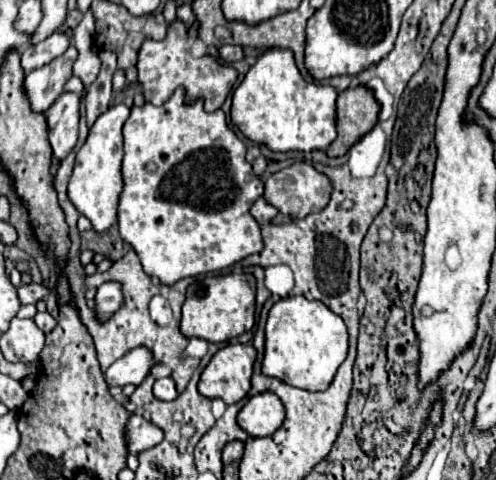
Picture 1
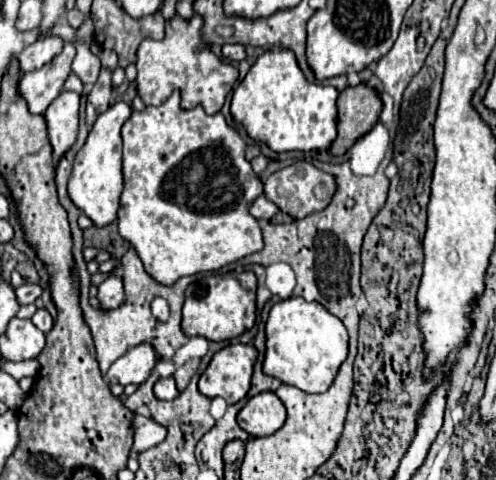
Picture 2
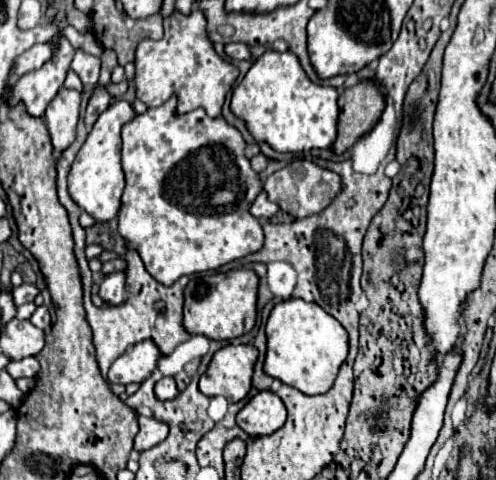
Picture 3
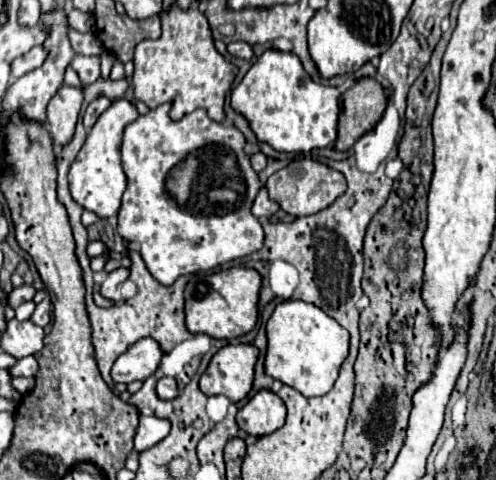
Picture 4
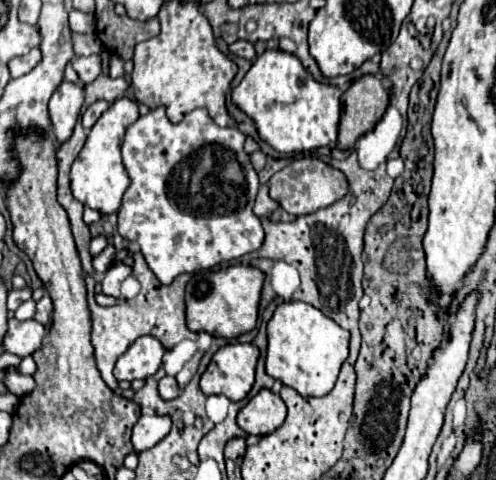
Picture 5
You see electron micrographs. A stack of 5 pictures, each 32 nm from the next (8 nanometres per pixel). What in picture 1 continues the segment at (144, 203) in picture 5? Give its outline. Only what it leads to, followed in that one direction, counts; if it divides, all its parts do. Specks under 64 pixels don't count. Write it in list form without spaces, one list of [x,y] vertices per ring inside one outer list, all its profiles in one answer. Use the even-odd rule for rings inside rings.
[[[178,88],[162,106],[152,106],[152,104],[144,104],[142,108],[132,108],[130,118],[124,124],[124,162],[122,162],[122,176],[124,176],[124,190],[120,194],[120,204],[118,204],[118,226],[120,226],[120,236],[136,250],[144,272],[148,276],[156,276],[162,284],[176,284],[180,278],[186,276],[196,276],[196,274],[204,274],[204,272],[216,272],[222,270],[250,254],[256,254],[262,250],[262,236],[260,236],[260,226],[258,222],[252,218],[250,214],[250,206],[262,196],[264,192],[264,184],[262,180],[252,172],[250,162],[246,162],[246,146],[244,142],[236,136],[236,132],[226,124],[224,112],[216,110],[212,114],[204,112],[202,102],[196,102],[192,106],[188,106],[184,102],[184,90]]]

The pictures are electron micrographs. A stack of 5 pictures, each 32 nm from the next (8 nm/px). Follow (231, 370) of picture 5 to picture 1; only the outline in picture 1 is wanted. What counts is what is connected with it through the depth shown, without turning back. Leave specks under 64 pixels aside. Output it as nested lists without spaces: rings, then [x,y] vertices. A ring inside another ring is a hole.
[[[228,344],[220,348],[200,376],[198,390],[206,398],[222,398],[236,404],[250,390],[256,350],[252,344]]]

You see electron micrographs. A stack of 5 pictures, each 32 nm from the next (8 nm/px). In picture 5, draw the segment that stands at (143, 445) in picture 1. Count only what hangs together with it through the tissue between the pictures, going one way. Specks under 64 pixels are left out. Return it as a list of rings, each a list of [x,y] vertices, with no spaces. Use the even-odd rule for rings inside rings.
[[[142,414],[140,420],[134,424],[132,430],[132,446],[136,452],[148,450],[154,444],[158,444],[162,438],[168,436],[172,426],[170,416],[160,416],[160,414]]]

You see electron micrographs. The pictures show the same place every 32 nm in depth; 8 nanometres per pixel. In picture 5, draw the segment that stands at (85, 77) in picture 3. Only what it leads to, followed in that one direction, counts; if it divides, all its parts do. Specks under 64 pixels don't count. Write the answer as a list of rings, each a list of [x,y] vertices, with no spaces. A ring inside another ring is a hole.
[[[100,54],[76,56],[72,60],[72,66],[78,72],[78,78],[80,78],[82,84],[88,84],[88,82],[96,80],[102,74],[102,58],[100,58]]]

